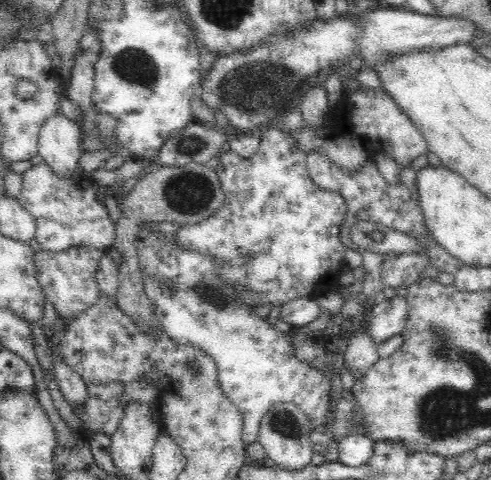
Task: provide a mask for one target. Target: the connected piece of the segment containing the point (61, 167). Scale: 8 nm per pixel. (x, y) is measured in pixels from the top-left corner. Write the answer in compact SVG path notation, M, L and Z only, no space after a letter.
M62 112L52 114L40 127L37 153L59 177L75 177L81 171L81 129Z

